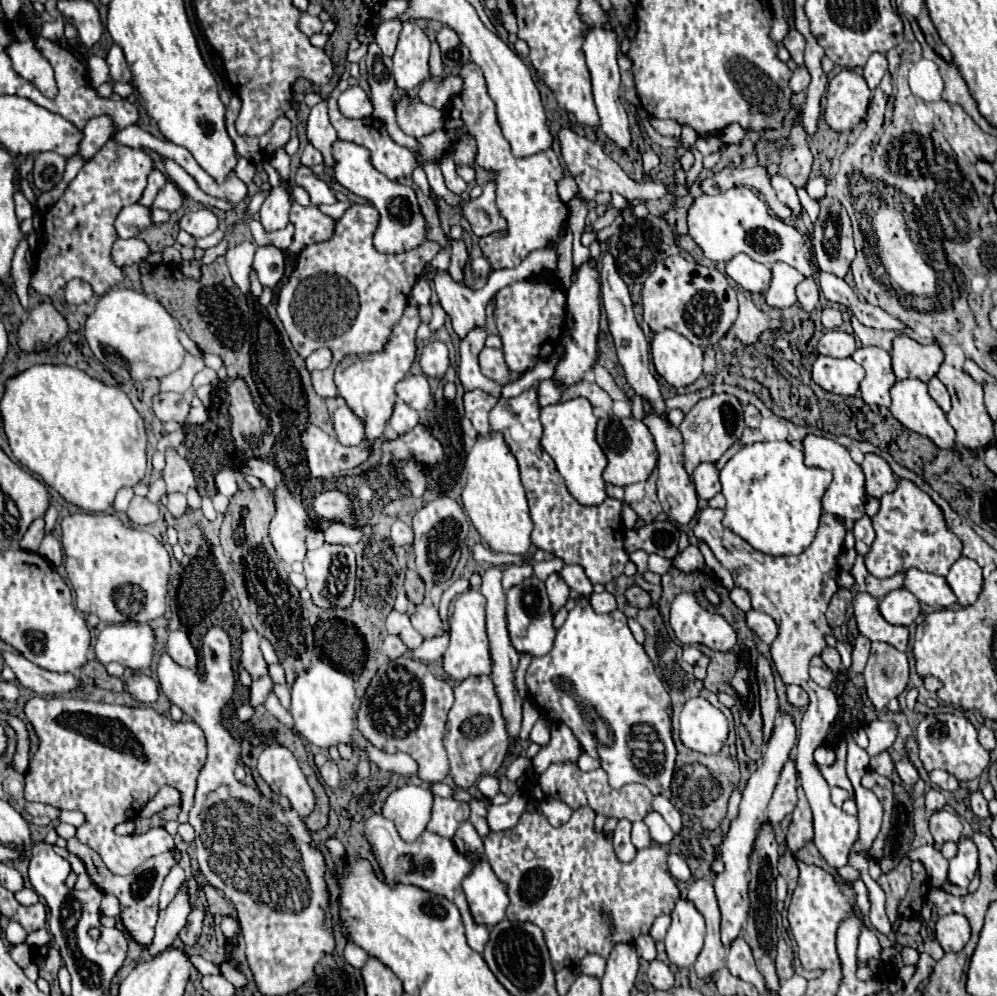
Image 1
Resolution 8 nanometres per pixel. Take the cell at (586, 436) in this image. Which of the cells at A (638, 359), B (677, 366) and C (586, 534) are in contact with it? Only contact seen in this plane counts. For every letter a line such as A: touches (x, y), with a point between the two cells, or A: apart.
A: apart
B: apart
C: touches (558, 470)

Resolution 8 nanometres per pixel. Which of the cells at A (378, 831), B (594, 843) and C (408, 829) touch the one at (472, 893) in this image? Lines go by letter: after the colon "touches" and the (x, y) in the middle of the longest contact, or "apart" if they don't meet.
A: touches (466, 899)
B: touches (502, 885)
C: apart

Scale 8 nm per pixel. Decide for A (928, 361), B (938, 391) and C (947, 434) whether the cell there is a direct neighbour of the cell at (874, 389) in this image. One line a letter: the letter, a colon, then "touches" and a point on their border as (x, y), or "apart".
A: touches (891, 366)
B: apart
C: touches (890, 394)

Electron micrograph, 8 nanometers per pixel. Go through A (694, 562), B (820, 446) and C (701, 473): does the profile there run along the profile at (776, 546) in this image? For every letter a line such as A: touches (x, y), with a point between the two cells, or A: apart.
A: apart
B: touches (822, 469)
C: touches (720, 482)

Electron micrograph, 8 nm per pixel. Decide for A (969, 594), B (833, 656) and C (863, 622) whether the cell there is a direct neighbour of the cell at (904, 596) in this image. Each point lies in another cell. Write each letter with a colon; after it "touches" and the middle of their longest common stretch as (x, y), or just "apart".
A: apart
B: apart
C: touches (885, 619)

